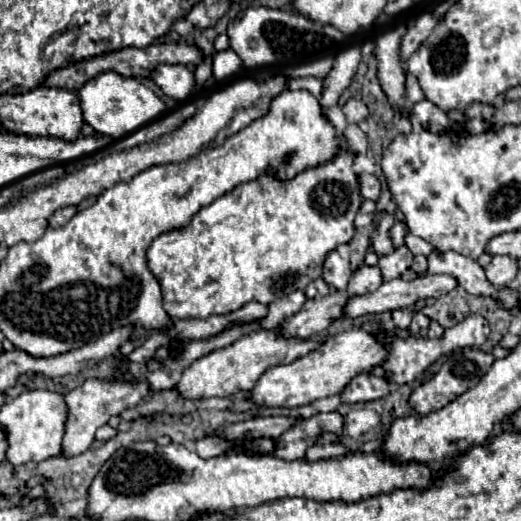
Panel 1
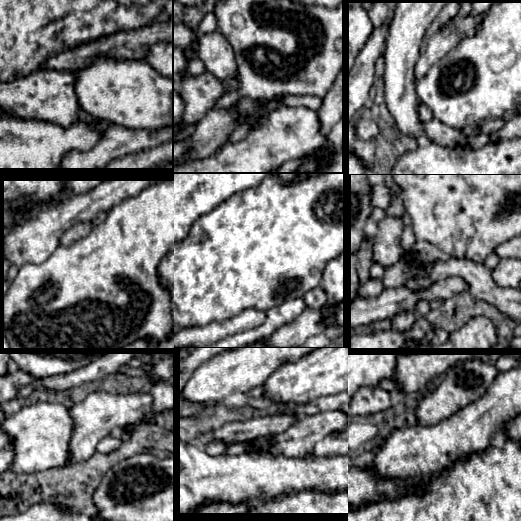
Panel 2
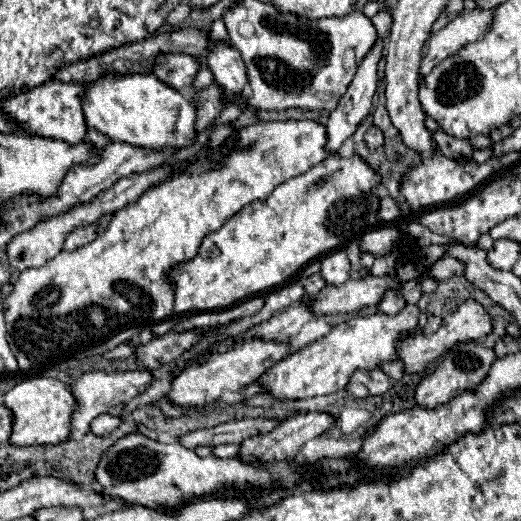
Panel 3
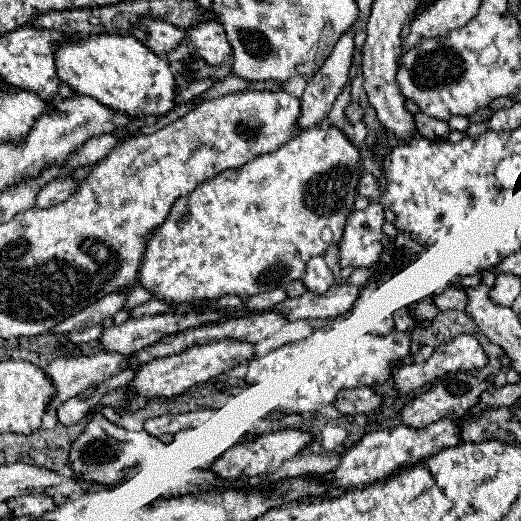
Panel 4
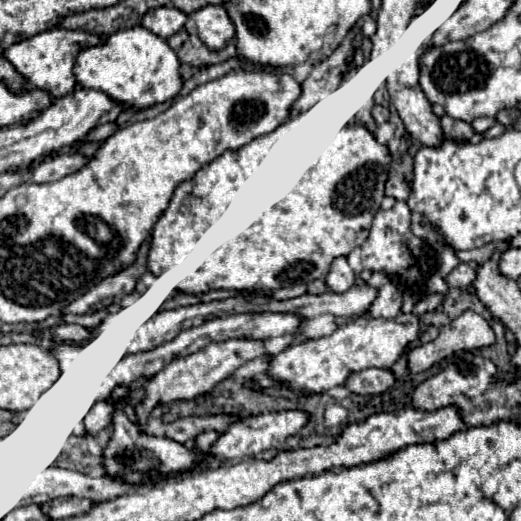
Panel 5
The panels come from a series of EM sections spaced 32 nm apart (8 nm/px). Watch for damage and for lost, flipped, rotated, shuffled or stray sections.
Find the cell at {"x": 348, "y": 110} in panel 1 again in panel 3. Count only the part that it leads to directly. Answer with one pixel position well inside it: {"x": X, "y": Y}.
{"x": 374, "y": 139}

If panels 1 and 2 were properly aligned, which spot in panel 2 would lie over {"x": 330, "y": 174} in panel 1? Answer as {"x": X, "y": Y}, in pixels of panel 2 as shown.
{"x": 331, "y": 185}

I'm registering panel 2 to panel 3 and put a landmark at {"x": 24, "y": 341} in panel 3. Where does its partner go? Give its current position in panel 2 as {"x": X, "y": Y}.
{"x": 22, "y": 334}

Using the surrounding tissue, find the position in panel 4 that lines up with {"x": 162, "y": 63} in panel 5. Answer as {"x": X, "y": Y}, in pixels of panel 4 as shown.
{"x": 159, "y": 79}

